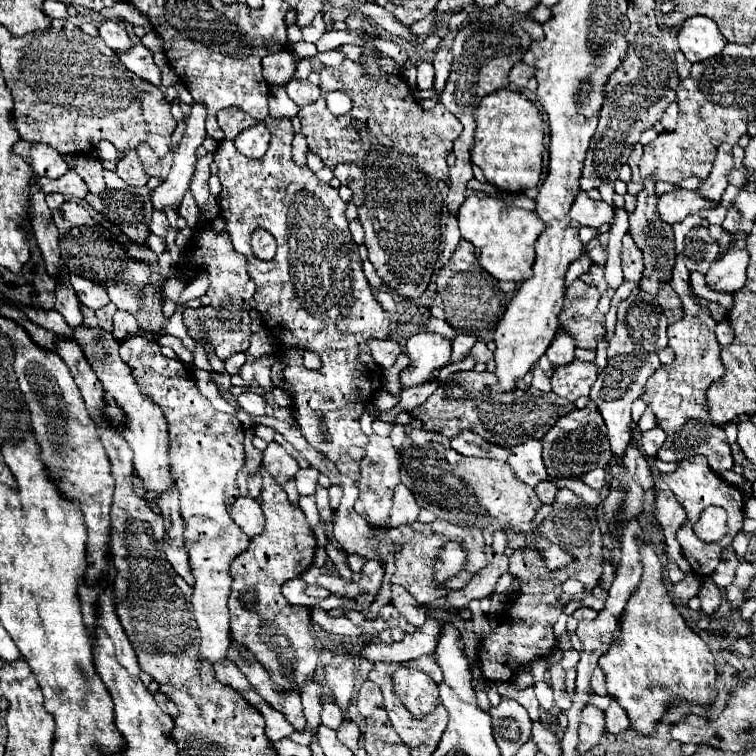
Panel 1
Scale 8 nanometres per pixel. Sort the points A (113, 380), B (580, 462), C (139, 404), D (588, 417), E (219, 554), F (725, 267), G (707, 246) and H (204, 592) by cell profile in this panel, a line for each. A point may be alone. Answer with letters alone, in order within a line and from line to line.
A C
B D
E H
F
G

